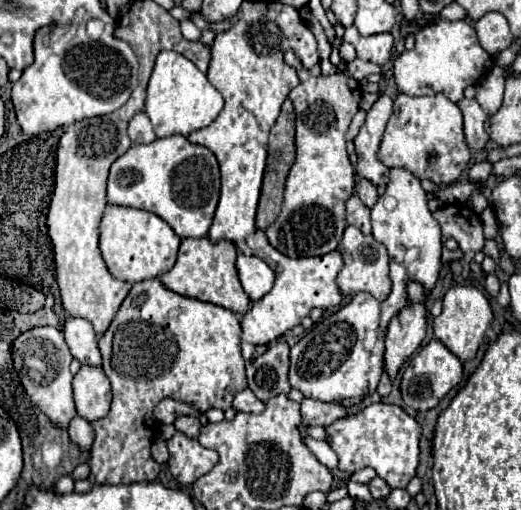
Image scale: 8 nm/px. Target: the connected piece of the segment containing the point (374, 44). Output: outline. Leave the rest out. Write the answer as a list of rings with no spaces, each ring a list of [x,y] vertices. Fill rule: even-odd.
[[[355,26],[345,30],[345,42],[353,44],[357,50],[357,56],[361,60],[369,60],[373,64],[383,66],[393,50],[393,36],[389,32],[375,34],[375,36],[361,36]]]

